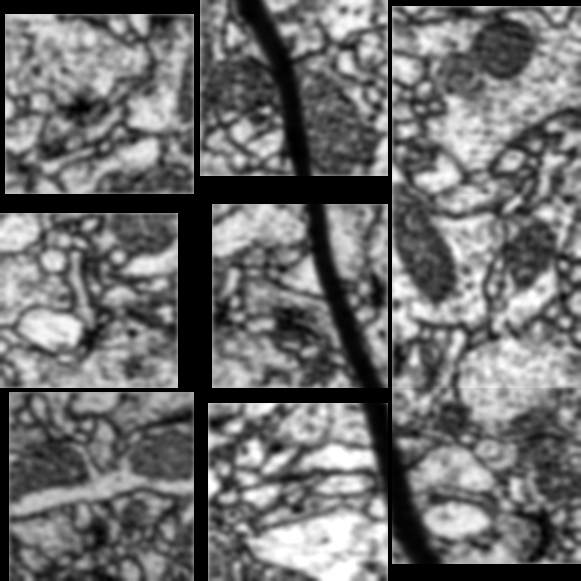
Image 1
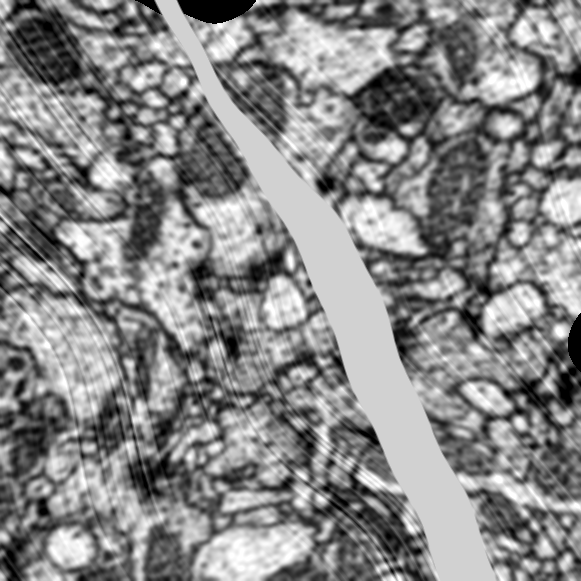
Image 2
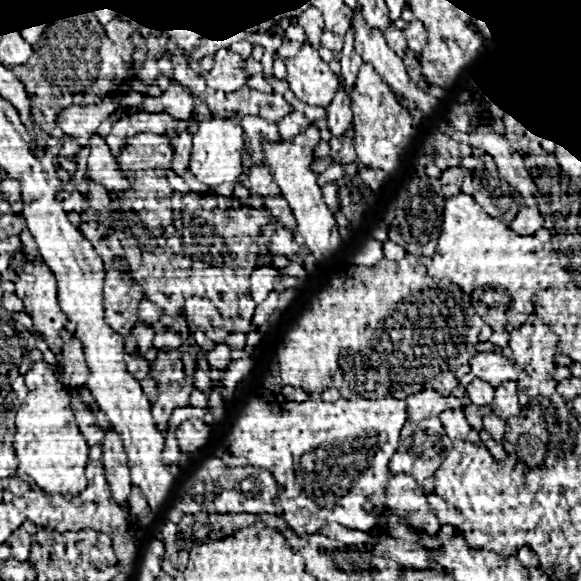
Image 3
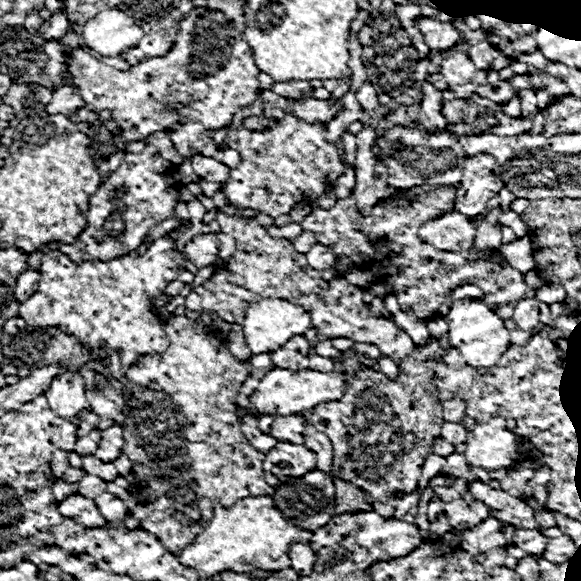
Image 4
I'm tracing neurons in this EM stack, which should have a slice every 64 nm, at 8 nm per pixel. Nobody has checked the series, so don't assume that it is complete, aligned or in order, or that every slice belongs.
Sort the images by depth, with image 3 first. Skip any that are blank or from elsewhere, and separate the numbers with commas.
3, 1, 2, 4

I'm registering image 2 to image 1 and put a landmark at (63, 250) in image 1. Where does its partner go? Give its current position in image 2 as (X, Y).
(513, 224)

